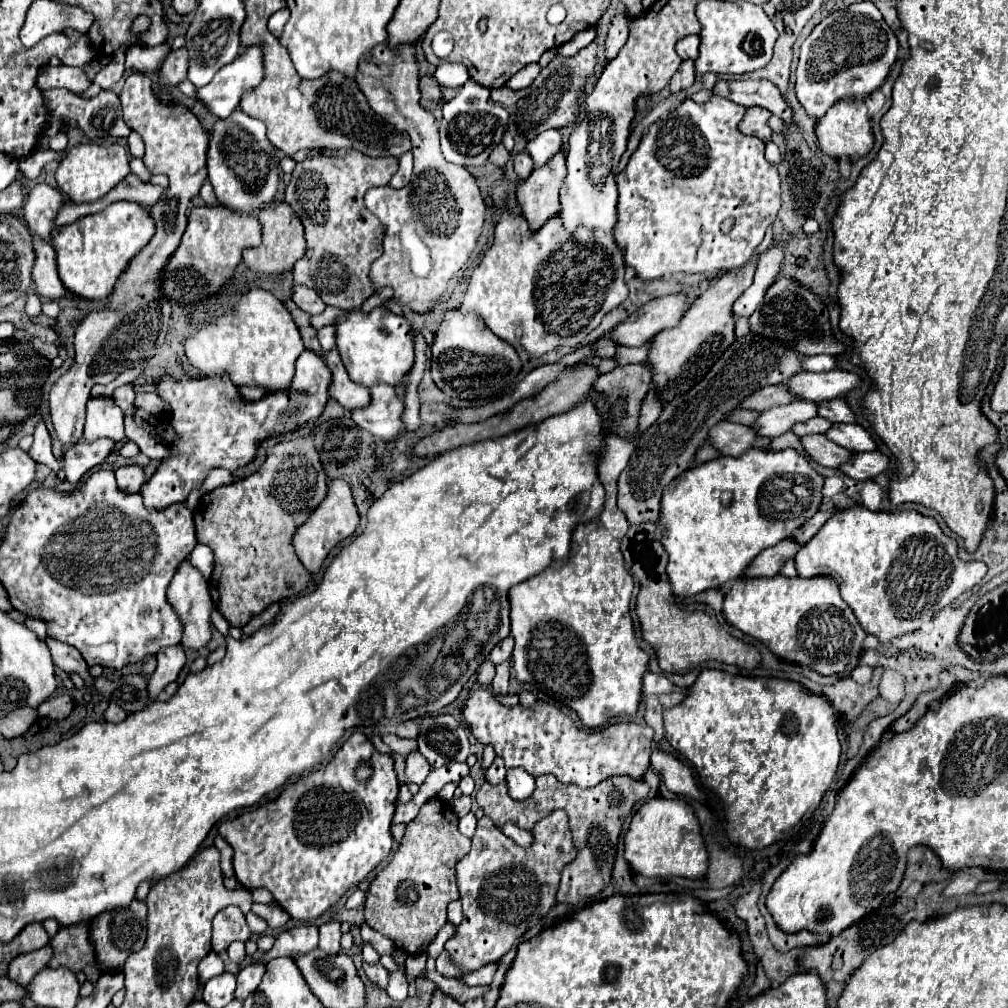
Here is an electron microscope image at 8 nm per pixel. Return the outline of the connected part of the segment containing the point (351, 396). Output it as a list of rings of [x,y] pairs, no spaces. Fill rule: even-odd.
[[[331,349],[323,355],[333,379],[331,379],[331,387],[329,387],[329,395],[333,399],[337,399],[345,411],[357,409],[357,407],[365,407],[369,403],[369,389],[363,385],[357,385],[349,379],[349,375],[345,373],[345,367],[341,365],[341,357],[337,353],[337,349]]]

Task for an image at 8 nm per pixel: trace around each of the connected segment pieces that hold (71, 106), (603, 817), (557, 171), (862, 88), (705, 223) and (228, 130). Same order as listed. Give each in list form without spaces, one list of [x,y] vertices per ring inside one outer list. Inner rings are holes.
[[[53,89],[45,93],[45,107],[55,117],[73,117],[79,129],[93,141],[101,141],[105,137],[127,137],[131,133],[131,129],[123,121],[119,97],[113,91],[101,91],[93,99],[81,99],[75,93],[63,93],[63,89]]]
[[[553,775],[537,777],[535,793],[527,801],[515,801],[507,793],[507,785],[489,785],[487,781],[477,791],[475,799],[487,817],[493,819],[497,827],[503,827],[507,821],[517,823],[521,829],[531,831],[537,821],[547,817],[555,809],[565,809],[569,815],[573,843],[577,847],[577,857],[563,869],[561,887],[557,891],[557,901],[567,905],[577,905],[595,897],[603,887],[611,883],[611,867],[615,861],[617,839],[623,827],[623,817],[627,817],[635,803],[643,801],[649,793],[649,785],[645,781],[637,781],[631,777],[609,777],[595,787],[583,789],[573,783],[561,783]]]
[[[565,151],[555,153],[543,167],[533,167],[531,175],[517,185],[517,203],[531,229],[539,229],[559,211],[559,187],[565,177]]]
[[[859,1],[853,5],[845,5],[843,9],[827,15],[801,45],[801,59],[795,71],[795,93],[797,93],[799,103],[805,107],[805,111],[811,117],[821,119],[825,115],[825,109],[829,109],[829,105],[833,105],[841,97],[865,99],[885,81],[889,67],[895,63],[897,49],[899,45],[897,45],[893,31],[883,21],[883,15],[871,1]]]
[[[713,95],[707,103],[695,103],[691,99],[685,99],[665,119],[659,119],[657,123],[653,123],[647,129],[637,151],[631,155],[625,171],[621,171],[615,177],[619,199],[617,199],[617,225],[615,225],[613,235],[615,235],[615,241],[623,247],[625,263],[629,267],[633,267],[637,277],[643,277],[643,281],[659,279],[659,277],[671,277],[679,271],[685,271],[685,273],[715,273],[719,269],[739,269],[749,261],[749,257],[755,253],[757,245],[763,241],[763,235],[765,235],[767,227],[773,223],[773,219],[777,217],[777,211],[779,211],[779,205],[781,205],[781,201],[779,201],[779,175],[777,175],[777,167],[771,165],[765,159],[765,143],[757,137],[747,137],[747,135],[739,133],[737,125],[739,125],[743,115],[745,115],[745,107],[741,107],[733,101],[727,101],[725,97],[719,97],[719,95]]]
[[[235,109],[227,119],[217,119],[209,131],[207,169],[209,181],[221,205],[243,213],[253,213],[275,199],[279,187],[279,163],[275,161],[275,147],[265,137],[265,125],[251,119],[241,109]]]

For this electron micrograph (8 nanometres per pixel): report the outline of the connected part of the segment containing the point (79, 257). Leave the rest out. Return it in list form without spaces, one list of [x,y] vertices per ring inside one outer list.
[[[127,201],[113,203],[103,211],[99,211],[97,215],[87,215],[69,225],[63,225],[53,237],[53,249],[57,255],[57,273],[63,287],[75,297],[105,301],[105,297],[109,297],[109,293],[113,291],[113,285],[117,283],[121,269],[125,269],[125,265],[131,261],[137,249],[143,249],[149,243],[149,237],[153,237],[153,229],[155,225],[153,225],[153,219],[149,217],[149,209],[141,209],[141,205],[133,205]]]

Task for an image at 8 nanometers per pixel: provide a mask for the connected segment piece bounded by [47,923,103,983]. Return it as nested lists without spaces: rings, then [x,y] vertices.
[[[89,923],[61,927],[57,935],[49,941],[53,949],[53,957],[49,959],[47,967],[67,967],[73,973],[83,971],[91,983],[97,983],[99,975],[103,973],[95,961],[95,949],[91,943],[91,927]]]

